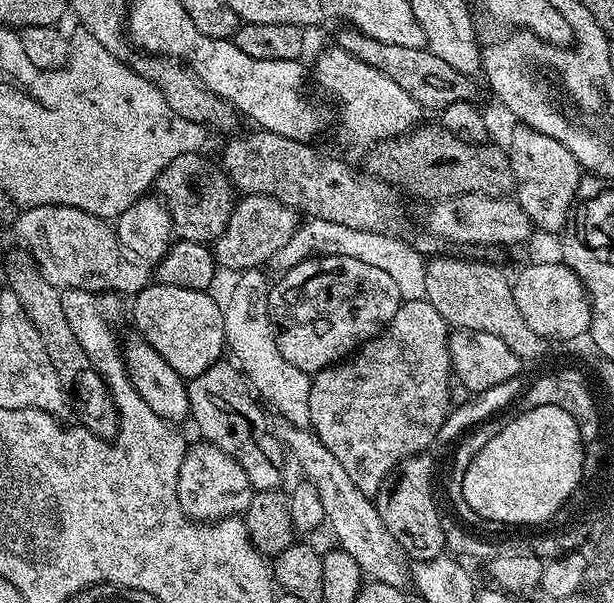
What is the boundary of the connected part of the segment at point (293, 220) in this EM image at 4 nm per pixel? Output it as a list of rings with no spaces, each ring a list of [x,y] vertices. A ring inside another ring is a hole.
[[[247,195],[238,198],[234,211],[230,213],[226,231],[212,244],[213,258],[218,268],[234,273],[260,268],[268,264],[275,253],[290,241],[299,226],[299,216],[287,205],[270,198],[269,195]]]

